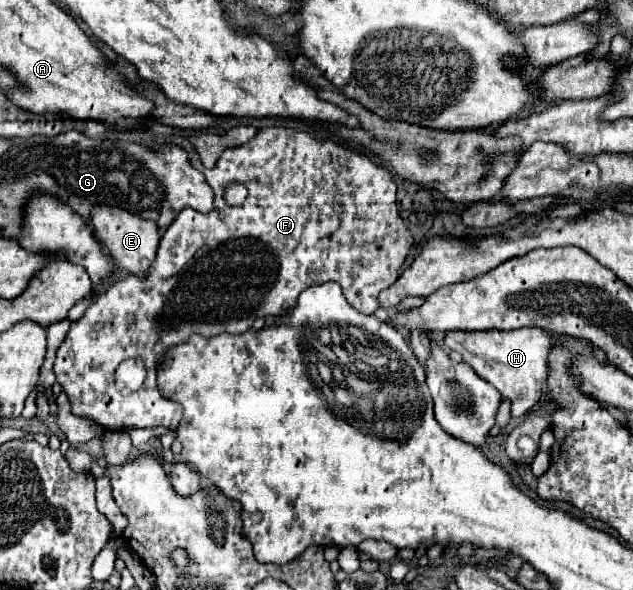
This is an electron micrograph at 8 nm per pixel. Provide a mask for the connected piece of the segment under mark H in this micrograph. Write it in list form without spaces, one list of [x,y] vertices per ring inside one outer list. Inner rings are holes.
[[[517,328],[517,330],[451,330],[445,334],[449,350],[457,350],[463,362],[501,394],[501,402],[511,402],[511,416],[517,420],[529,412],[541,394],[541,386],[549,374],[549,354],[553,350],[553,336],[541,328]]]

